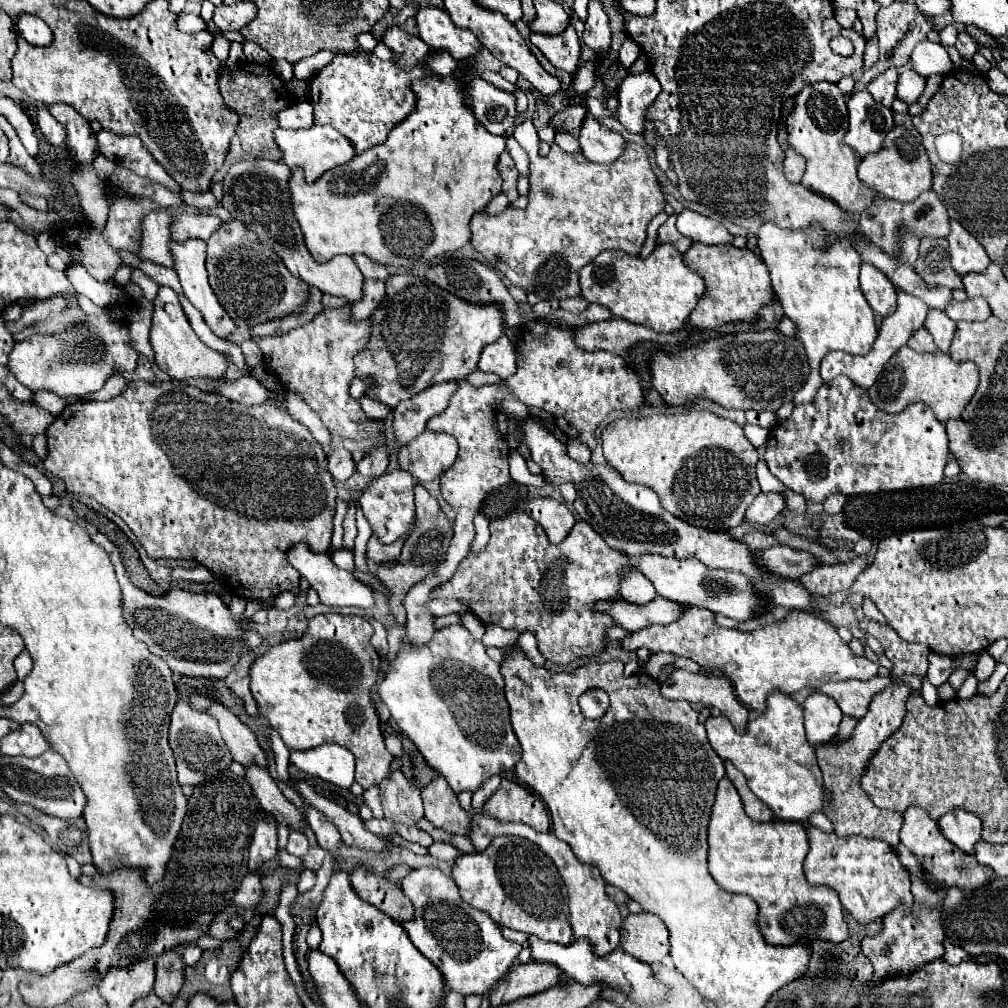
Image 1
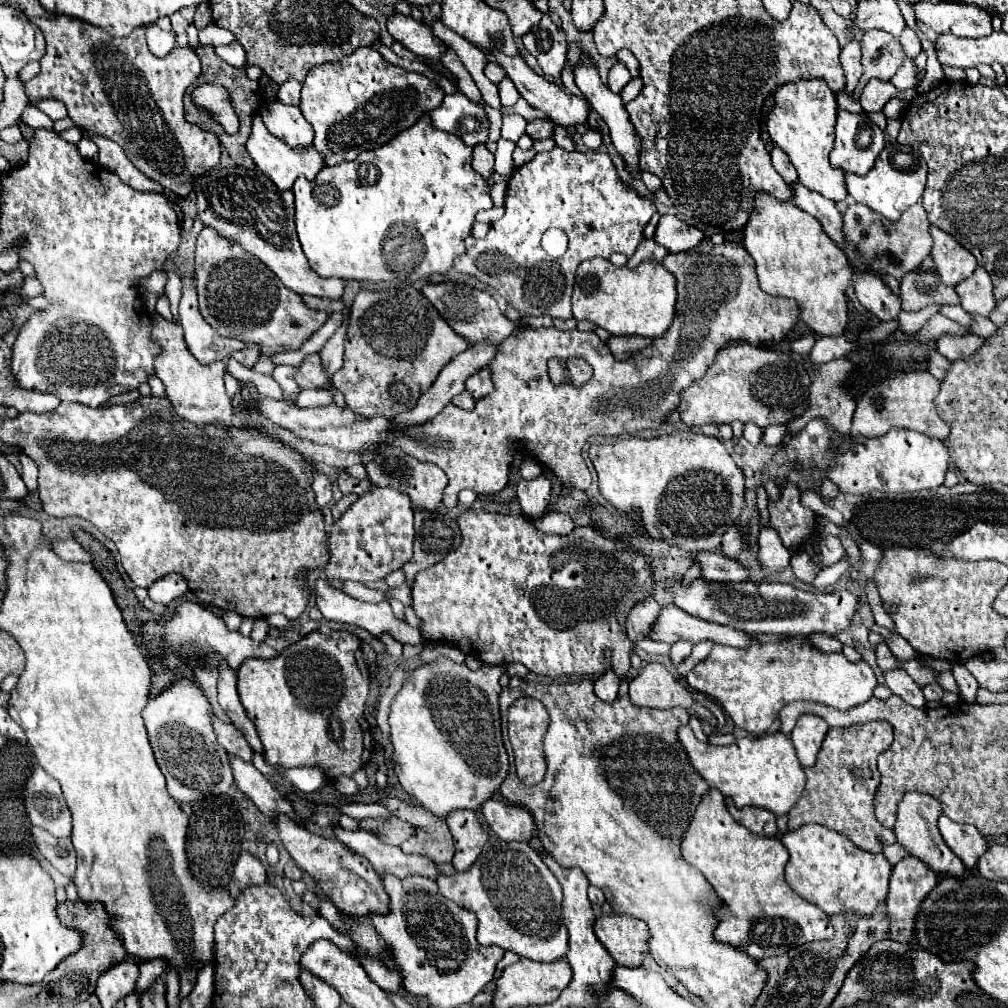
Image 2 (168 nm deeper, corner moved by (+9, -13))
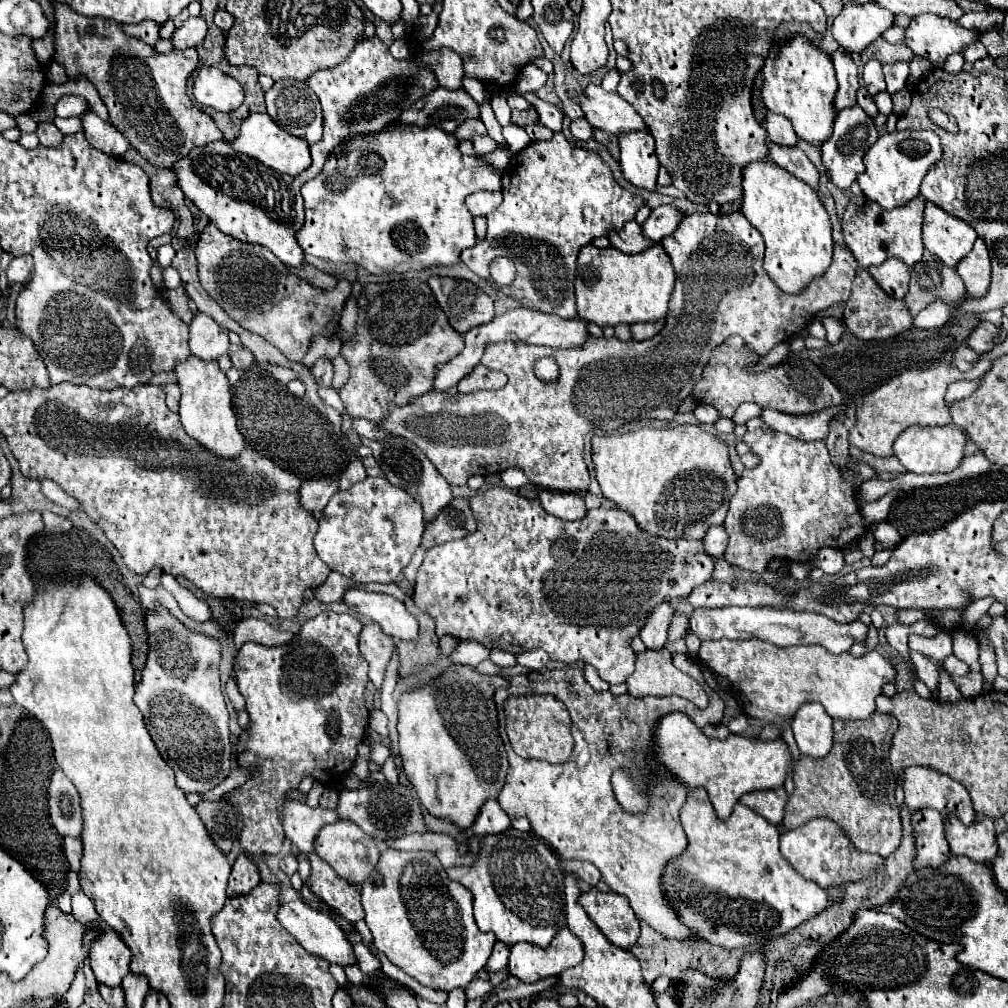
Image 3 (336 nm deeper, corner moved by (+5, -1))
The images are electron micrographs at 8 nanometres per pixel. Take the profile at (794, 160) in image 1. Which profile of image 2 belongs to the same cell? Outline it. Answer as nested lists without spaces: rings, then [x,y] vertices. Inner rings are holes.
[[[774,146],[770,154],[772,154],[772,166],[776,168],[776,172],[778,172],[786,182],[792,184],[792,182],[798,178],[798,174],[796,174],[796,168],[792,166],[792,162],[788,160],[788,154],[782,152],[782,148],[778,148],[778,146]]]

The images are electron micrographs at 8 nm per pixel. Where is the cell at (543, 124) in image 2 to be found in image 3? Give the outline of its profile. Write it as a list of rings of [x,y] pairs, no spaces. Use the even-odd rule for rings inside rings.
[[[534,108],[530,110],[524,110],[524,112],[512,112],[512,124],[516,126],[528,126],[528,124],[534,124],[538,122],[538,112]]]

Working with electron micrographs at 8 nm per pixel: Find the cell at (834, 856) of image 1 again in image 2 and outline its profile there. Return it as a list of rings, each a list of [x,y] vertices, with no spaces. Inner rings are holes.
[[[806,824],[794,832],[786,832],[782,844],[790,856],[784,868],[788,886],[826,914],[858,910],[868,916],[886,900],[892,866],[884,854],[860,850],[846,836],[822,824]]]

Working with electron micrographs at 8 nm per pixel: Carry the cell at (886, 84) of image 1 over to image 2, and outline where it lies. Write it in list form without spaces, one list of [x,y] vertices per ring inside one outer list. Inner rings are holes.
[[[870,80],[870,82],[864,86],[862,94],[860,94],[860,104],[862,104],[864,112],[876,112],[876,110],[882,110],[884,104],[886,104],[890,98],[897,97],[911,102],[917,95],[916,88],[901,91],[894,88],[890,82]]]

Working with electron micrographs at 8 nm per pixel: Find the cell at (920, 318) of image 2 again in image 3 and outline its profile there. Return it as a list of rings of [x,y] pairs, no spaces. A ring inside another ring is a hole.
[[[862,268],[856,270],[856,278],[854,278],[854,284],[852,284],[852,294],[850,294],[850,298],[846,302],[846,310],[844,310],[844,324],[856,338],[860,338],[860,340],[890,338],[894,334],[900,334],[902,330],[908,330],[912,326],[912,320],[914,320],[914,316],[906,308],[904,300],[900,300],[900,302],[892,300],[870,278],[868,270],[862,270]]]

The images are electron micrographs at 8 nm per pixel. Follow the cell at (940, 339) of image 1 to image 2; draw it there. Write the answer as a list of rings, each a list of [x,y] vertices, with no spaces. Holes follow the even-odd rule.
[[[940,336],[938,338],[938,352],[950,360],[958,360],[958,358],[968,358],[970,354],[974,354],[974,350],[978,350],[986,340],[982,336]]]

